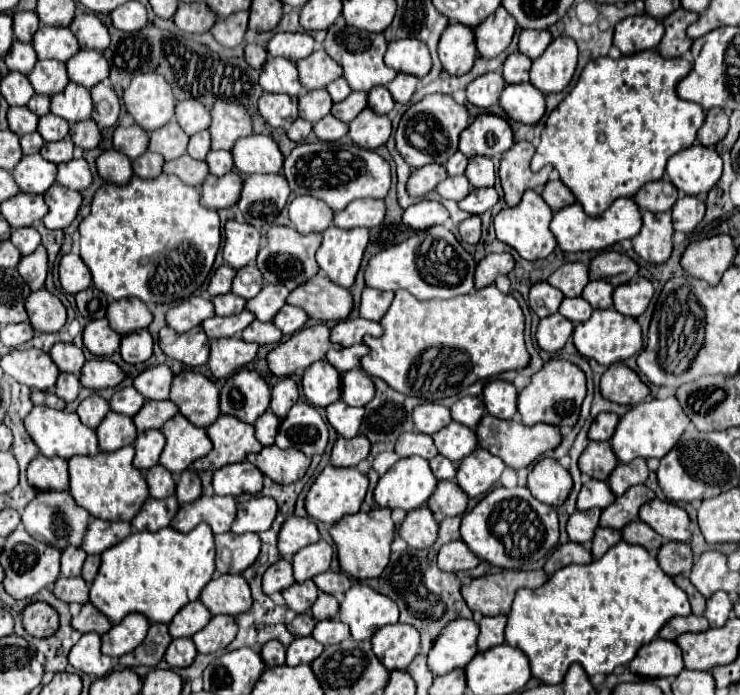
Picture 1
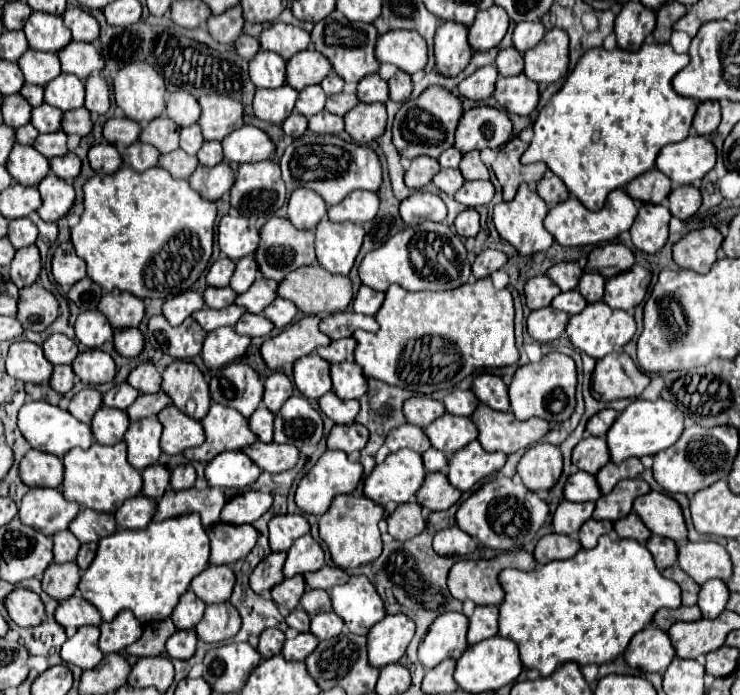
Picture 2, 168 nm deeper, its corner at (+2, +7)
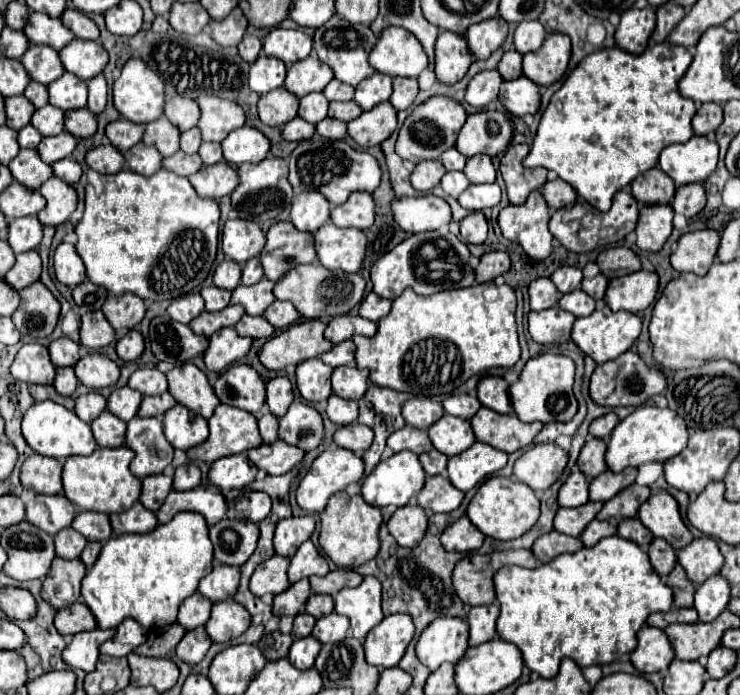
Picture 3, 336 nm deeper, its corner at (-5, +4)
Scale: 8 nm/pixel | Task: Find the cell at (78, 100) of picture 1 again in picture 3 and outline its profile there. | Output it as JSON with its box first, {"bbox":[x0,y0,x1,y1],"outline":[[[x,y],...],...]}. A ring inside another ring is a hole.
{"bbox":[47,72,87,112],"outline":[[[65,72],[59,80],[51,82],[47,90],[49,90],[49,104],[65,112],[87,106],[87,84],[69,72]]]}

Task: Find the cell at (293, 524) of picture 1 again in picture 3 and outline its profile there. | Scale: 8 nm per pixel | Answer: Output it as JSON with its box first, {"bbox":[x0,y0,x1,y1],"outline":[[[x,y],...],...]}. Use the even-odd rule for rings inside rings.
{"bbox":[275,516,315,558],"outline":[[[301,516],[301,518],[285,518],[277,524],[275,528],[275,554],[291,558],[297,548],[311,538],[315,530],[315,518],[311,516]]]}

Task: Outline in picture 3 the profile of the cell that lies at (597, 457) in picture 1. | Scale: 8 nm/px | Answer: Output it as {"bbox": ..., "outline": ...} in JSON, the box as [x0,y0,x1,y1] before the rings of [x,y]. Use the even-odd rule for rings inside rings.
{"bbox":[577,438,609,480],"outline":[[[589,438],[579,454],[577,466],[581,468],[581,472],[593,480],[595,476],[599,476],[601,472],[605,472],[609,466],[605,462],[605,452],[607,452],[607,442],[599,440],[599,438]]]}

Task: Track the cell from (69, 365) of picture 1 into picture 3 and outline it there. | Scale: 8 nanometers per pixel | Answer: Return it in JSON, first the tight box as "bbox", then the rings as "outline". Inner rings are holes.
{"bbox":[49,336,79,366],"outline":[[[63,336],[49,344],[49,354],[51,354],[51,362],[55,366],[75,366],[79,360],[79,344],[75,344],[71,338]]]}

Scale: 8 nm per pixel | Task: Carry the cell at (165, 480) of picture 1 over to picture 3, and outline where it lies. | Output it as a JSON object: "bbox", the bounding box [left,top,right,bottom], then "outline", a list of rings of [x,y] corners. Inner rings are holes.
{"bbox":[139,474,173,512],"outline":[[[155,474],[143,478],[141,482],[143,482],[143,492],[139,498],[141,504],[151,512],[157,512],[159,506],[163,506],[167,494],[173,490],[173,478],[165,474]]]}

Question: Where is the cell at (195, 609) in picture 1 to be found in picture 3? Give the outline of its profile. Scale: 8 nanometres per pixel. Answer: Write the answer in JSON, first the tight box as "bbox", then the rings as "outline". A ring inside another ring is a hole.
{"bbox":[177,592,213,630],"outline":[[[195,592],[193,596],[189,596],[181,604],[177,622],[185,630],[191,630],[191,628],[197,628],[197,626],[205,626],[207,620],[209,620],[209,616],[211,616],[211,606],[213,606],[213,602],[209,598],[205,598],[203,594]]]}

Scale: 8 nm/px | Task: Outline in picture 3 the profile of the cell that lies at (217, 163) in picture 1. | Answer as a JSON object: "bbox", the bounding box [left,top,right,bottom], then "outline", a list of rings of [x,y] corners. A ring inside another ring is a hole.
{"bbox":[199,144,223,164],"outline":[[[201,144],[199,156],[203,164],[217,164],[223,160],[223,148],[221,144]]]}

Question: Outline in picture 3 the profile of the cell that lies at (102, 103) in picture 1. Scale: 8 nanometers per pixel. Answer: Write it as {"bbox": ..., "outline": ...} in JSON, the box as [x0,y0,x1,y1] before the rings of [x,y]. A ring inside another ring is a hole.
{"bbox":[87,74,107,114],"outline":[[[103,74],[95,76],[89,80],[89,102],[87,108],[93,114],[101,114],[107,106],[107,82],[103,78]]]}

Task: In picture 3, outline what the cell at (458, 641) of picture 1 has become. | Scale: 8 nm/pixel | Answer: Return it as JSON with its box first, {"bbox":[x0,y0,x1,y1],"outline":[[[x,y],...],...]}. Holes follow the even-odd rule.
{"bbox":[417,618,467,670],"outline":[[[437,618],[423,630],[417,656],[429,670],[437,670],[443,662],[459,662],[467,650],[467,640],[467,622],[463,618]]]}

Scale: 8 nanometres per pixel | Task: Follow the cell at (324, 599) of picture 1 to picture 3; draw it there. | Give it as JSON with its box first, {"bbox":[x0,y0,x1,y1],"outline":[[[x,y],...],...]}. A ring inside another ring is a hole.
{"bbox":[305,594,333,618],"outline":[[[311,594],[309,600],[307,600],[307,606],[305,606],[305,612],[315,616],[315,618],[323,618],[327,614],[333,612],[333,598],[331,596],[325,596],[325,594]]]}

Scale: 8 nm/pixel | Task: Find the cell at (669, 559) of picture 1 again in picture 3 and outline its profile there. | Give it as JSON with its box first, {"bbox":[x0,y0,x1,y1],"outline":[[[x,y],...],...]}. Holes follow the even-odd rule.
{"bbox":[649,538,677,580],"outline":[[[655,538],[649,546],[649,558],[651,558],[651,564],[655,568],[655,572],[665,580],[667,574],[675,568],[677,564],[677,552],[673,550],[673,546],[663,540],[663,538]]]}

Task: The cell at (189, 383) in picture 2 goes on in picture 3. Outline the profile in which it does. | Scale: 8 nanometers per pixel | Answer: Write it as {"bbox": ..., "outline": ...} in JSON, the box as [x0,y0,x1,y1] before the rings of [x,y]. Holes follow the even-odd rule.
{"bbox":[167,362,219,418],"outline":[[[191,362],[175,366],[173,370],[167,372],[167,382],[169,382],[169,394],[189,408],[191,412],[211,418],[215,406],[219,400],[215,398],[215,392],[207,380],[207,376]]]}

